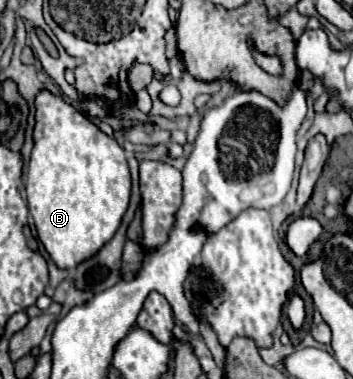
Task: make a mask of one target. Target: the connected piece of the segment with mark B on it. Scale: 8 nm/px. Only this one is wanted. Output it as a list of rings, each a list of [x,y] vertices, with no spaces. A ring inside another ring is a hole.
[[[48,90],[36,96],[34,148],[26,174],[28,208],[38,238],[58,268],[76,268],[116,234],[130,202],[124,150],[82,112]]]

